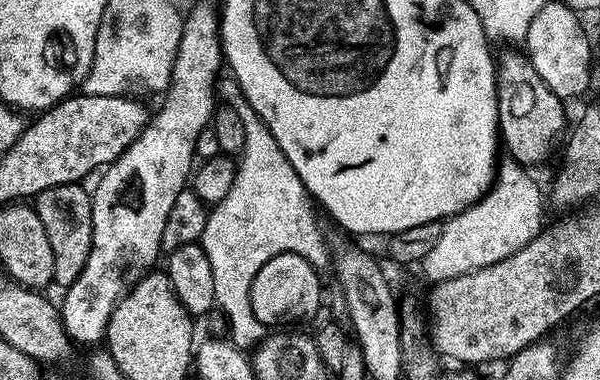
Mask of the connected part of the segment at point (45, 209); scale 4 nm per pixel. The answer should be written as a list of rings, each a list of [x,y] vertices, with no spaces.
[[[80,183],[51,186],[43,190],[35,198],[35,207],[39,214],[39,222],[43,222],[43,230],[47,230],[47,242],[51,242],[51,254],[55,258],[53,284],[58,289],[70,288],[83,274],[83,266],[87,266],[87,254],[91,254],[93,241],[93,198],[90,189]]]

